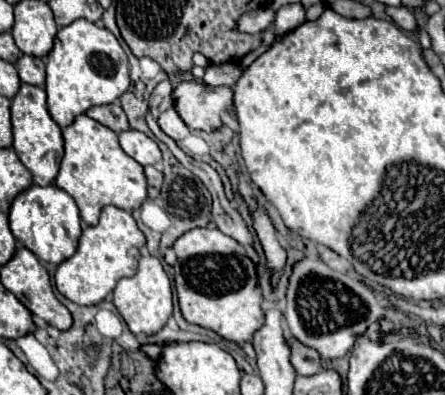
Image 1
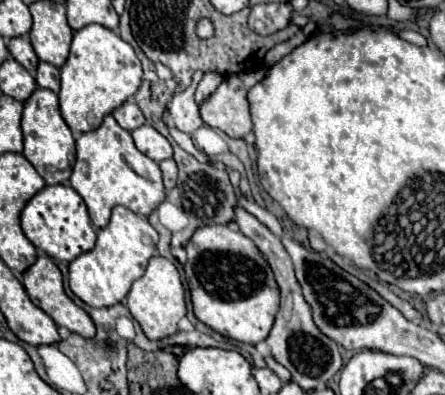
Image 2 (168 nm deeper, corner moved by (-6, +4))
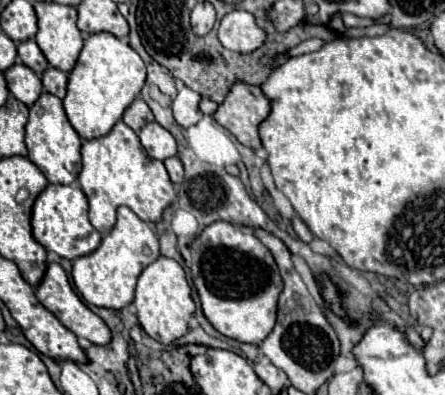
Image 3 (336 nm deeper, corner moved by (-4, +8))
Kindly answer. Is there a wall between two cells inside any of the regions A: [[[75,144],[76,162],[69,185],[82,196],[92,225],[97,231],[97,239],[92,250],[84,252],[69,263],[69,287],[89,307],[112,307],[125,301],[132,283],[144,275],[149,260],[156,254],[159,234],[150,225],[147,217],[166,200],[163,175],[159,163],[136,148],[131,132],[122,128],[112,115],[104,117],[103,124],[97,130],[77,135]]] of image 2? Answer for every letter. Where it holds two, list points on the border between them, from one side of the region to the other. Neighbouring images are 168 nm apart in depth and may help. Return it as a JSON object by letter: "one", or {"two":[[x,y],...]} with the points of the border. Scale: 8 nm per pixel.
{"A":{"two":[[146,217],[123,205],[117,205],[110,212],[109,221],[103,227],[96,230]]}}

